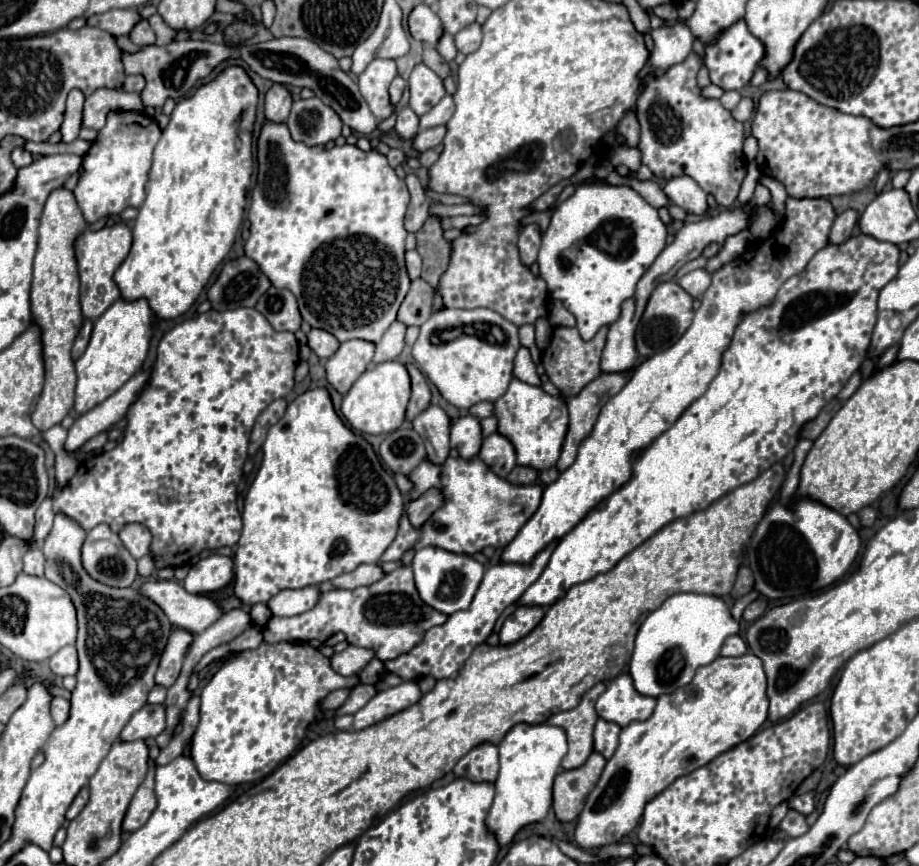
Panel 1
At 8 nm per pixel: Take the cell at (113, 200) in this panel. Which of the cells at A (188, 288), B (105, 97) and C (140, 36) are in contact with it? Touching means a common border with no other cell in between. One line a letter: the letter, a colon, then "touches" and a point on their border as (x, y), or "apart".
A: touches (149, 169)
B: touches (117, 110)
C: apart

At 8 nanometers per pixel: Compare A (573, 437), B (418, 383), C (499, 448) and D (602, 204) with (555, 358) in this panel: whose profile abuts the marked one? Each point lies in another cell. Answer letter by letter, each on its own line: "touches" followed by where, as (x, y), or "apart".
A: touches (583, 387)
B: apart
C: apart
D: touches (589, 339)

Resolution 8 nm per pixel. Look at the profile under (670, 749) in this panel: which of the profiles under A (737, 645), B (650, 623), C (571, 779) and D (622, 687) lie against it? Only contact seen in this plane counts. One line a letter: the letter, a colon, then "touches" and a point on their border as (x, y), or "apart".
A: touches (733, 656)
B: touches (690, 680)
C: touches (590, 790)
D: touches (643, 719)

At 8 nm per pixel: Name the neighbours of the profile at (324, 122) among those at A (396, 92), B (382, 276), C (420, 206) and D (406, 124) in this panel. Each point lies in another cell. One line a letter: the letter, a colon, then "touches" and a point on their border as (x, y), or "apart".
A: apart
B: touches (301, 141)
C: apart
D: apart

